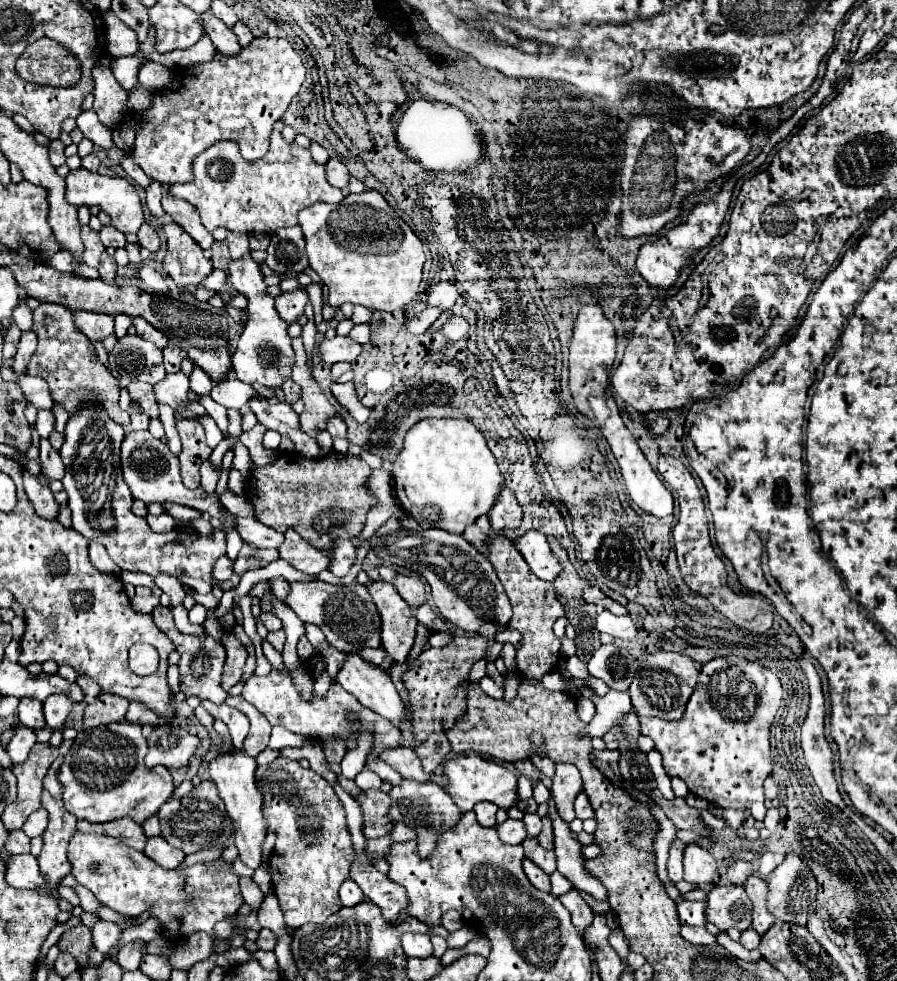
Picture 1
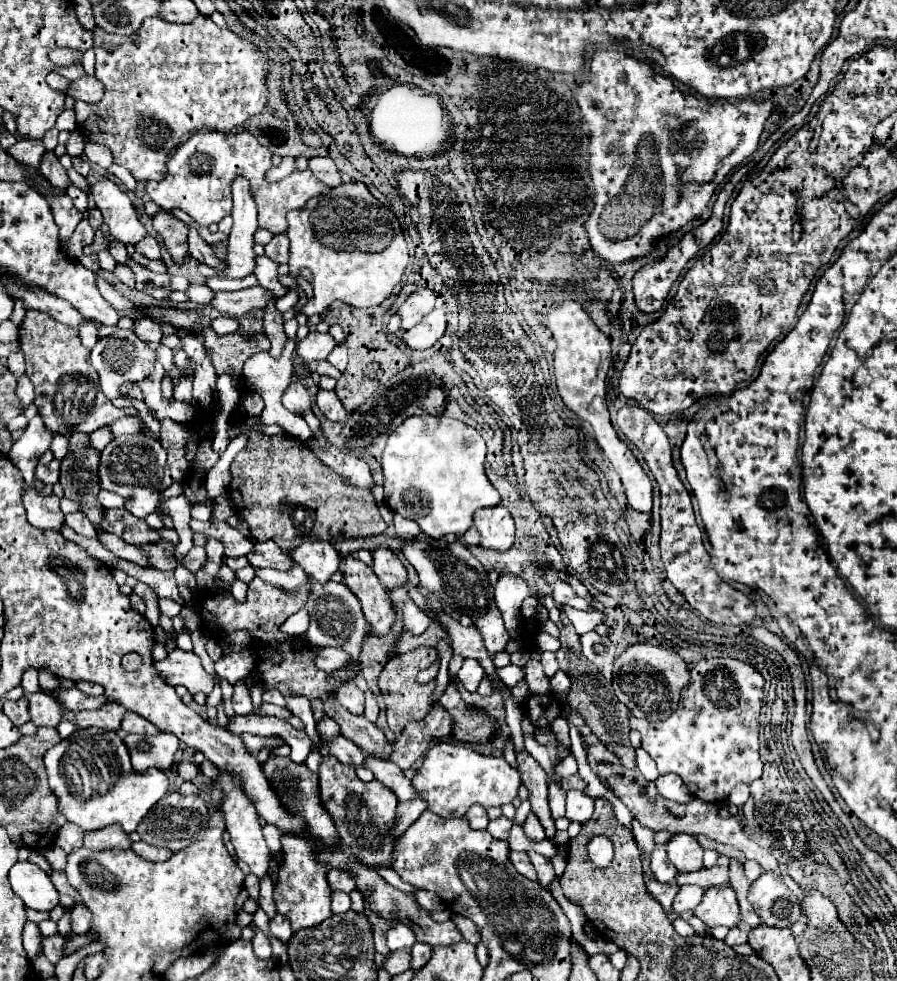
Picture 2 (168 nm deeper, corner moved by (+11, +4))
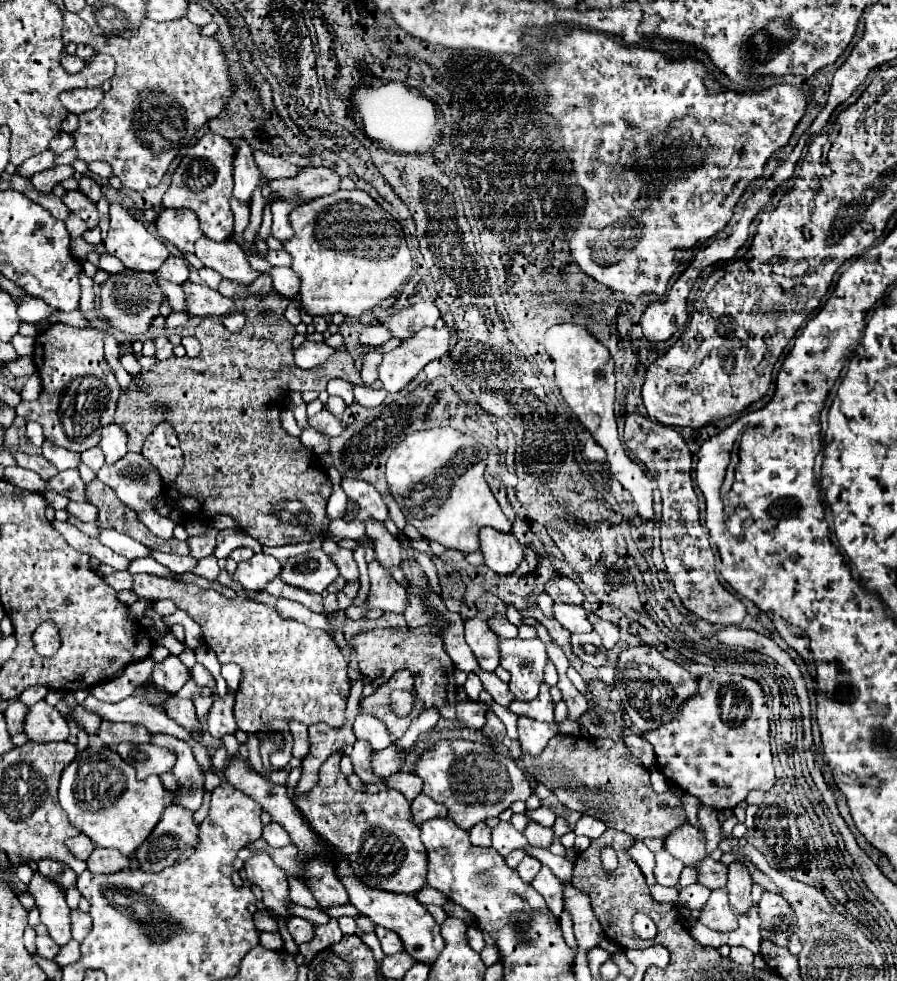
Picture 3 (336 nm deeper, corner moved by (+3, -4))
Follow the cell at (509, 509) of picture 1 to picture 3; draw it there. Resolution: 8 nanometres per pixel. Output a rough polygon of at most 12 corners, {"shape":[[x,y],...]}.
{"shape":[[481,528],[485,566],[513,574],[523,560],[519,540]]}

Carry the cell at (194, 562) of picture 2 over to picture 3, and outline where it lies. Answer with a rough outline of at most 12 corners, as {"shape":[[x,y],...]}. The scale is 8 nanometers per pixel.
{"shape":[[151,550],[151,558],[171,572],[185,574],[197,564],[191,556]]}

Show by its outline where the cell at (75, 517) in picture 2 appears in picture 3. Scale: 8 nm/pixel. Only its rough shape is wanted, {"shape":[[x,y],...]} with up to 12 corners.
{"shape":[[69,502],[67,512],[83,522],[97,520],[97,508],[89,502]]}

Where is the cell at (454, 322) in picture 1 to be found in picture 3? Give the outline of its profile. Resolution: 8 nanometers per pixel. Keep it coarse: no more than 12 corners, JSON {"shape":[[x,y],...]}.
{"shape":[[445,326],[423,328],[377,366],[389,394],[401,392],[449,348]]}

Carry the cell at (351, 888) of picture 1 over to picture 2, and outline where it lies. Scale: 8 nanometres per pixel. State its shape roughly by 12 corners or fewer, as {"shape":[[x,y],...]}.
{"shape":[[331,892],[333,912],[347,912],[351,906],[349,894]]}

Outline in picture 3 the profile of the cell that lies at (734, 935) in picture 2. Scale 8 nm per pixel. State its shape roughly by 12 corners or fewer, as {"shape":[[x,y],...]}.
{"shape":[[741,946],[731,948],[729,958],[737,964],[753,964],[753,952]]}

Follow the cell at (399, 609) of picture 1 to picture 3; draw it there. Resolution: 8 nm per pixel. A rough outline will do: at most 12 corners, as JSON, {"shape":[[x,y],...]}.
{"shape":[[351,550],[331,554],[345,580],[357,580],[357,562]]}

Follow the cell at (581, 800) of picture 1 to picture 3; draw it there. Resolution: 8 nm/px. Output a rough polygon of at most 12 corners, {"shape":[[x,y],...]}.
{"shape":[[581,816],[575,834],[599,838],[607,826],[591,816]]}

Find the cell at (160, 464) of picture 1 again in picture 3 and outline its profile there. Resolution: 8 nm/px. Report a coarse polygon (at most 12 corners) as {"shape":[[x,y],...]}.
{"shape":[[141,454],[103,466],[97,478],[131,506],[157,538],[171,540],[175,522],[153,502],[163,480]]}

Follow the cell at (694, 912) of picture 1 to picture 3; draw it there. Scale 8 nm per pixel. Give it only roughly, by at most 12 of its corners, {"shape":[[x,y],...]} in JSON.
{"shape":[[701,884],[681,888],[679,904],[699,910],[709,900]]}

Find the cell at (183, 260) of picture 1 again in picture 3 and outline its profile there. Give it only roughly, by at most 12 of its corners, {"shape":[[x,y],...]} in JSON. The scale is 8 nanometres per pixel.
{"shape":[[163,208],[155,228],[181,252],[203,236],[195,212]]}

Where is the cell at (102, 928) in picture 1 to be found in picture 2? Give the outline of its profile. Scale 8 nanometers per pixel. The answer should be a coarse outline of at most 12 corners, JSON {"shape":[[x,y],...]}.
{"shape":[[85,906],[71,908],[73,934],[89,930],[91,916]]}

